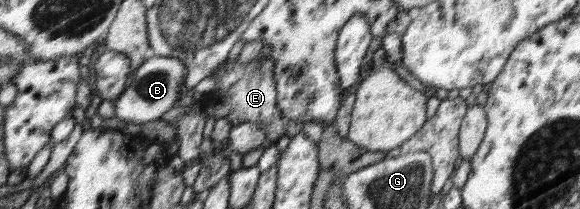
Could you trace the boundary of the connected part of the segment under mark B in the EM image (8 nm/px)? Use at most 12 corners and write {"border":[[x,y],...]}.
{"border":[[150,57],[115,101],[116,118],[158,120],[184,101],[187,63]]}

